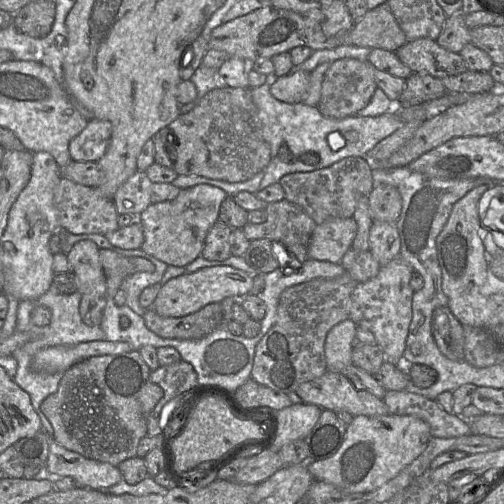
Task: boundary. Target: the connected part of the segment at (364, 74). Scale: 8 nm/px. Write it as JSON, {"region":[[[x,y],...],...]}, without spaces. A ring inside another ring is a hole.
{"region":[[[343,58],[333,61],[323,79],[321,98],[317,105],[319,111],[325,117],[336,119],[357,114],[369,103],[378,87],[374,76],[374,68],[367,60]]]}

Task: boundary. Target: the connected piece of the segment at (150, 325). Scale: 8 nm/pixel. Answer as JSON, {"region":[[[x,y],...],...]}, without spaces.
{"region":[[[211,303],[183,317],[165,317],[152,308],[142,315],[145,326],[156,335],[167,339],[198,340],[223,326],[221,303]]]}

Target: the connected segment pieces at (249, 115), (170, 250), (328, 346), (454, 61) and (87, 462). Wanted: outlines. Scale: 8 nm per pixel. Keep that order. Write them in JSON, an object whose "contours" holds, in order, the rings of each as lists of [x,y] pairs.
{"contours":[[[[229,86],[210,90],[190,111],[168,125],[176,138],[173,169],[179,175],[242,182],[267,167],[271,150],[261,135],[258,109],[250,91]]],[[[198,184],[181,189],[174,200],[150,204],[137,217],[144,232],[141,249],[167,265],[186,267],[201,255],[206,235],[219,221],[219,209],[227,196],[218,187]]],[[[350,319],[338,323],[329,330],[324,344],[327,371],[342,373],[344,368],[352,364],[355,335],[356,324]]],[[[429,38],[408,41],[395,53],[413,72],[428,73],[441,79],[468,70],[460,53],[451,52]]],[[[50,436],[46,467],[51,475],[73,478],[76,487],[102,492],[107,492],[109,487],[123,479],[118,467],[85,458],[59,445]]]]}

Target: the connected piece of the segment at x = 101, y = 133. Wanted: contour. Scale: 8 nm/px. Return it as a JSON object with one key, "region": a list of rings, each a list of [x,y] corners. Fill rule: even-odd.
{"region":[[[92,118],[88,125],[69,144],[72,161],[98,162],[106,153],[112,136],[108,120]]]}

